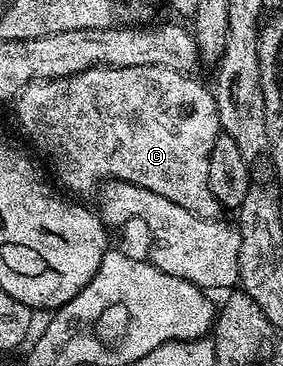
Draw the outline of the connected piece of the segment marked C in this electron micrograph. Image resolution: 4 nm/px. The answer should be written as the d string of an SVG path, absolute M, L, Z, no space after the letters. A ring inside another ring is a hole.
M102 66L61 79L38 79L16 96L16 123L36 142L38 150L48 154L57 177L72 191L95 192L101 181L113 179L158 193L158 197L166 197L166 201L174 201L203 219L214 219L222 208L210 193L208 174L210 149L221 134L220 122L211 90L192 77L169 67Z

